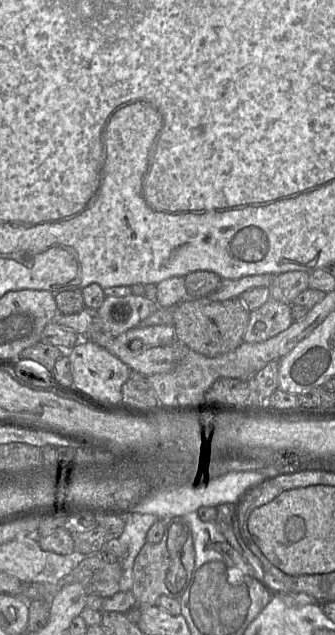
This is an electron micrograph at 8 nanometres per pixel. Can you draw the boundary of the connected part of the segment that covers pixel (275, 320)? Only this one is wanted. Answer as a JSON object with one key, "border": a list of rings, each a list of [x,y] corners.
{"border":[[[270,297],[261,307],[250,311],[243,341],[264,342],[289,328],[292,323],[291,304],[285,304]]]}

